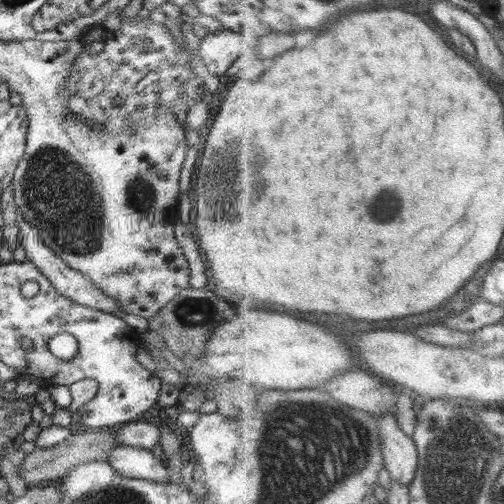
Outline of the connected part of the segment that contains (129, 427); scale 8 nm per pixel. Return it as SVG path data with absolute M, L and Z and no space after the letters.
M147 418L127 423L117 428L116 438L120 445L136 446L152 450L160 440L160 422Z

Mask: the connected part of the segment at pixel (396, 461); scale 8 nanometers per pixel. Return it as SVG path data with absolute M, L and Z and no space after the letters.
M392 410L384 413L382 417L380 415L375 417L383 432L386 468L389 470L392 480L411 487L411 484L417 479L421 454L415 438L400 428L396 414L396 410Z

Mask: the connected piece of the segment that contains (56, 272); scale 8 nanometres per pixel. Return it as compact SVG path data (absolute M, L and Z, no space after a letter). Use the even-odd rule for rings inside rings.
M19 214L17 218L18 226L21 230L22 242L21 246L26 251L26 258L30 261L46 278L50 284L58 290L60 294L70 298L74 303L92 308L94 310L106 312L108 314L118 313L120 311L120 304L114 302L114 298L109 298L104 294L104 291L99 290L96 286L83 276L82 273L69 268L68 265L48 246L46 246L38 234L38 229L32 226L29 222L23 219L23 216Z

